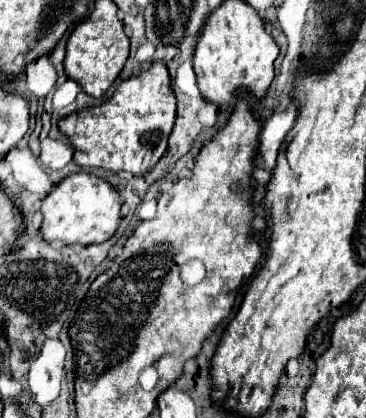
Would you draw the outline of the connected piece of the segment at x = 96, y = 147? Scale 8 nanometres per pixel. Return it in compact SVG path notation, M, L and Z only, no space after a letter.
M159 60L123 80L107 102L81 108L59 120L59 130L71 140L75 148L73 160L81 168L103 168L109 172L131 172L139 176L153 170L165 154L175 122L175 106L177 100L171 90L167 64Z

